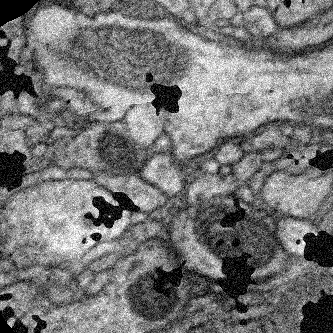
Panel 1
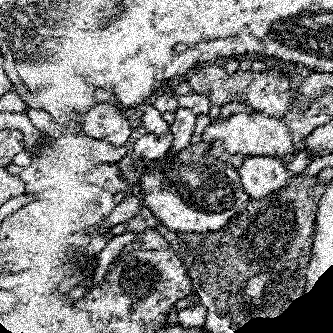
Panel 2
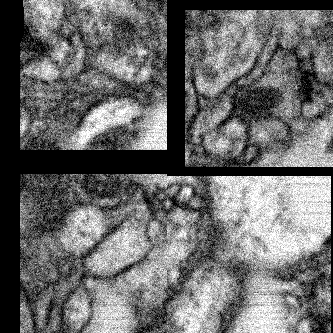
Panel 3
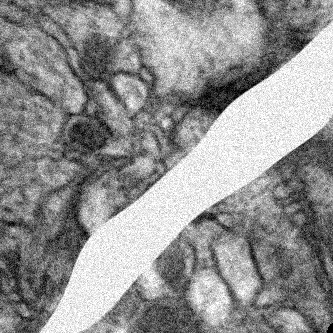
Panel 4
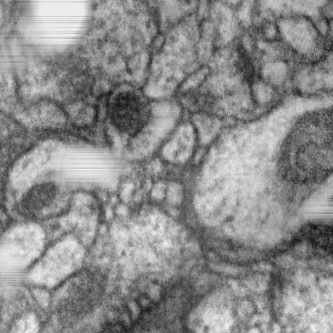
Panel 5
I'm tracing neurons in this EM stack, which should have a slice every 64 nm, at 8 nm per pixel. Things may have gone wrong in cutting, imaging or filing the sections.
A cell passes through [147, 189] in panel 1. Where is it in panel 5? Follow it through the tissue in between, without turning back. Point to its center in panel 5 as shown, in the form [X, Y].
[143, 147]

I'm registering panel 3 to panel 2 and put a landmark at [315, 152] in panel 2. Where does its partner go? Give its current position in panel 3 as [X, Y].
[75, 280]

